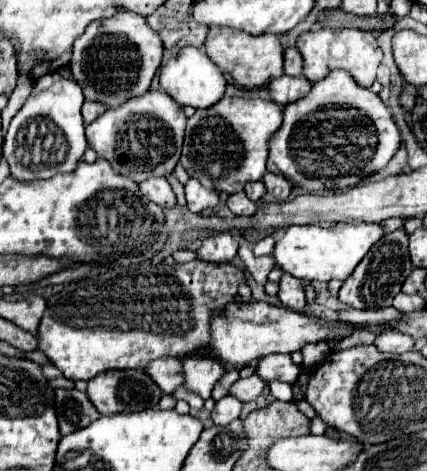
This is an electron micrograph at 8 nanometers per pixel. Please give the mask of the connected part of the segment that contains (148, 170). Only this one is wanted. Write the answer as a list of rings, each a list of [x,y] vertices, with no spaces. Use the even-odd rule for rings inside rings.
[[[148,91],[138,99],[122,103],[122,107],[106,109],[94,123],[86,125],[86,137],[90,147],[98,153],[98,157],[104,157],[118,175],[130,177],[136,183],[140,183],[150,177],[168,177],[174,171],[176,163],[180,161],[184,127],[186,127],[186,115],[182,107],[174,99],[170,99],[170,95],[164,91]]]

